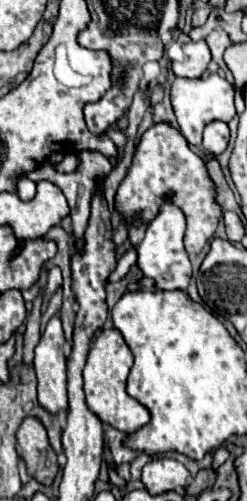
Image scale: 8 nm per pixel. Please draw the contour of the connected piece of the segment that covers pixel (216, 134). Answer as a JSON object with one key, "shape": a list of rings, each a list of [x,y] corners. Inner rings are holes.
{"shape":[[[212,121],[206,125],[204,129],[204,139],[202,139],[202,147],[212,153],[214,157],[218,157],[226,145],[228,145],[228,139],[230,139],[230,129],[226,123],[222,121]]]}

